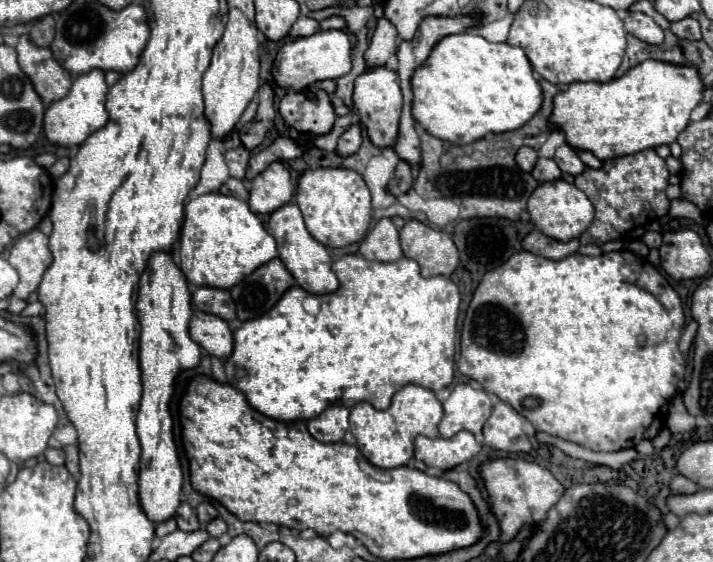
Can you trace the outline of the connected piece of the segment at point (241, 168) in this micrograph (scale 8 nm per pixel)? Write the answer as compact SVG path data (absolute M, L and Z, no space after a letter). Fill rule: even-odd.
M244 147L226 151L226 165L230 169L230 177L236 177L236 179L244 179L246 177L248 157L250 157L250 153Z

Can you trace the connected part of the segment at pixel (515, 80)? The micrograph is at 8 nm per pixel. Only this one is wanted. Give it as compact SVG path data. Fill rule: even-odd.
M464 31L458 35L448 35L440 39L440 43L432 49L428 61L416 69L412 77L412 115L414 119L434 137L468 145L474 143L488 133L504 133L514 131L526 125L542 107L542 87L534 79L532 65L526 53L520 47L512 47L508 43L490 43L484 37Z

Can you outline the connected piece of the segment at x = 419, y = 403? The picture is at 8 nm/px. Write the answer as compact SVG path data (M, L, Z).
M406 385L394 397L388 409L374 409L370 403L362 401L350 409L350 431L356 437L356 447L360 453L376 467L394 469L406 465L414 457L414 439L418 435L438 437L438 423L442 419L442 403L436 395L420 385Z

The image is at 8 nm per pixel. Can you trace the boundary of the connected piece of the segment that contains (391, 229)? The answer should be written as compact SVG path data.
M380 219L360 243L358 253L370 261L398 261L402 257L402 249L398 229L392 225L392 221Z

